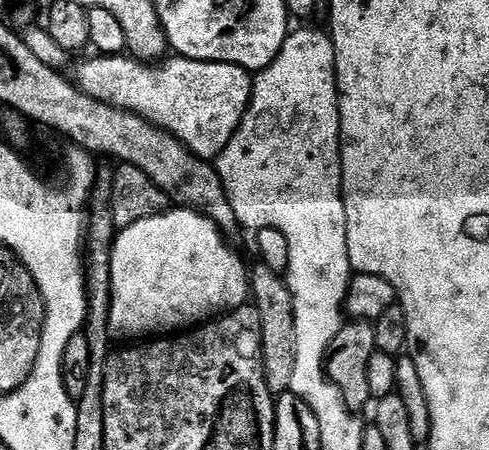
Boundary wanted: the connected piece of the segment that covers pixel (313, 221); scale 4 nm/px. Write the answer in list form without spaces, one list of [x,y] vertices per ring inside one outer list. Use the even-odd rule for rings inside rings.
[[[301,28],[290,31],[283,42],[280,54],[269,63],[266,68],[253,76],[253,93],[241,124],[235,134],[227,142],[215,161],[219,178],[225,187],[229,205],[233,211],[233,219],[245,228],[260,230],[274,228],[287,238],[290,251],[290,262],[287,271],[287,283],[293,299],[293,318],[295,320],[295,354],[298,358],[305,356],[324,357],[328,353],[331,342],[335,342],[335,334],[339,334],[343,323],[343,313],[346,311],[345,295],[349,292],[349,281],[354,275],[347,250],[347,214],[345,213],[345,199],[341,197],[341,119],[339,118],[339,100],[337,99],[337,71],[335,70],[335,46],[333,37],[328,31],[320,32],[317,28]]]

